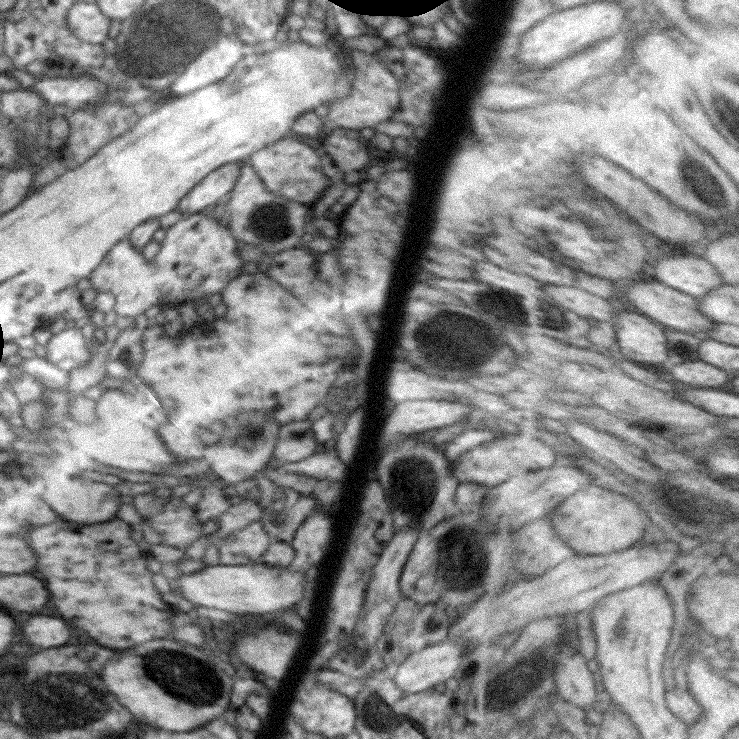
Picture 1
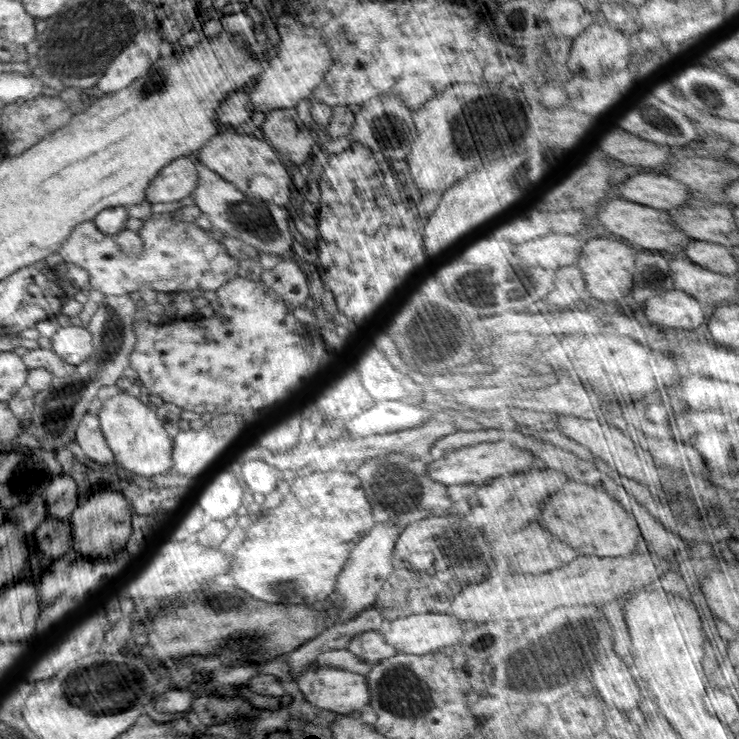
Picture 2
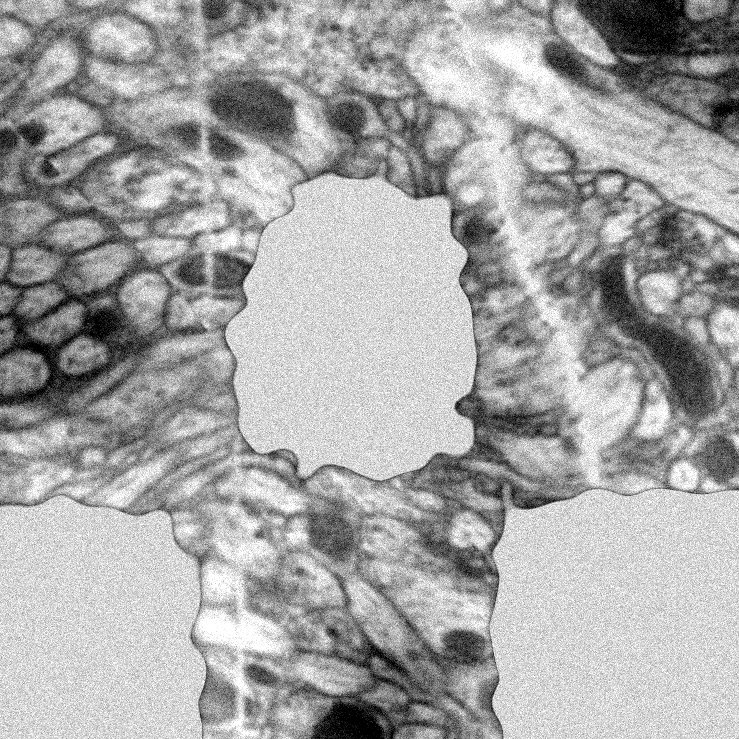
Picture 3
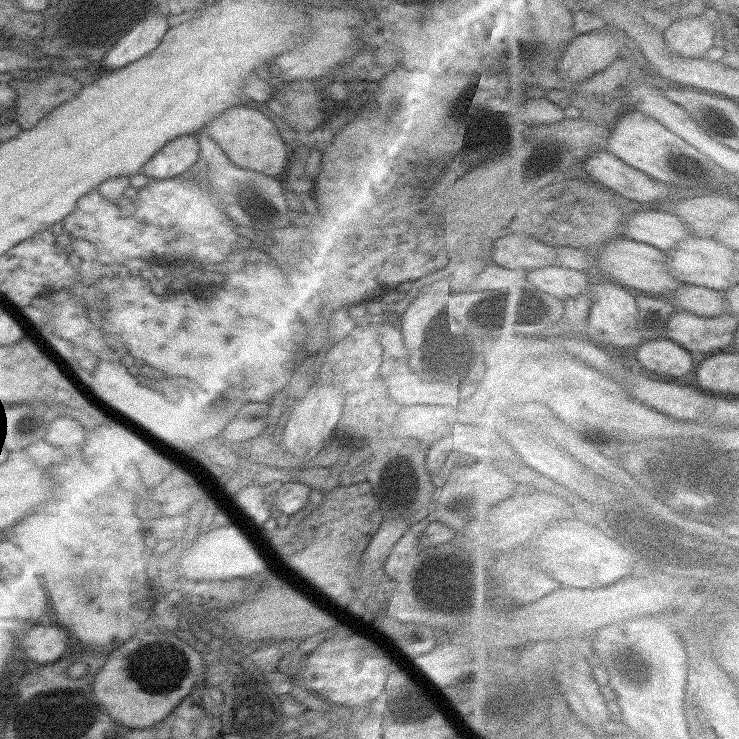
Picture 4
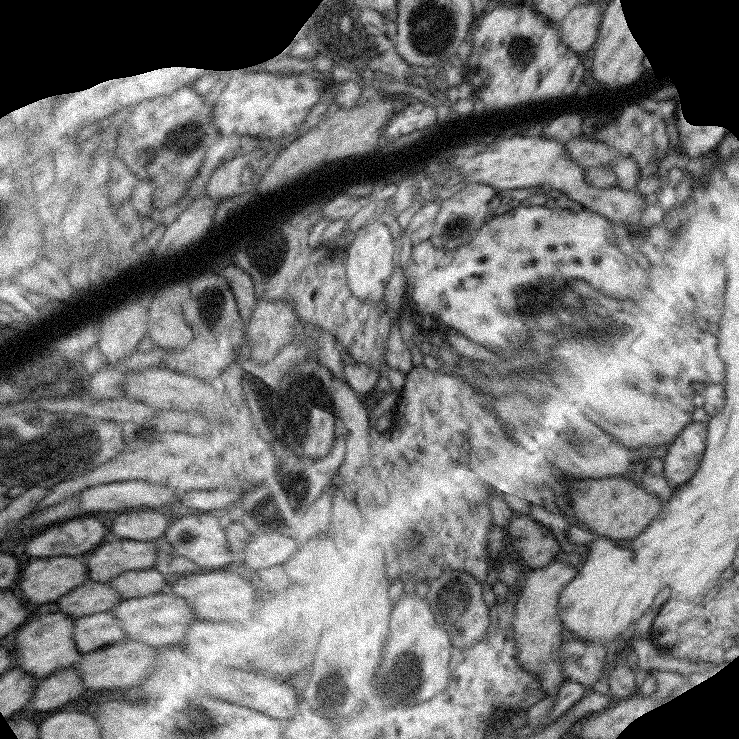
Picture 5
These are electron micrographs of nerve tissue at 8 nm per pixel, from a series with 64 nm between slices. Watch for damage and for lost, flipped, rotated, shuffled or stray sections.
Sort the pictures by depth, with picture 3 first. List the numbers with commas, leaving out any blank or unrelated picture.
3, 2, 1, 4, 5

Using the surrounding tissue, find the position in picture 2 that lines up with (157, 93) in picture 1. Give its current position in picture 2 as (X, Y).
(84, 91)

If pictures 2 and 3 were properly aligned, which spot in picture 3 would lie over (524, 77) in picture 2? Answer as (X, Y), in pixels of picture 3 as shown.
(208, 61)

